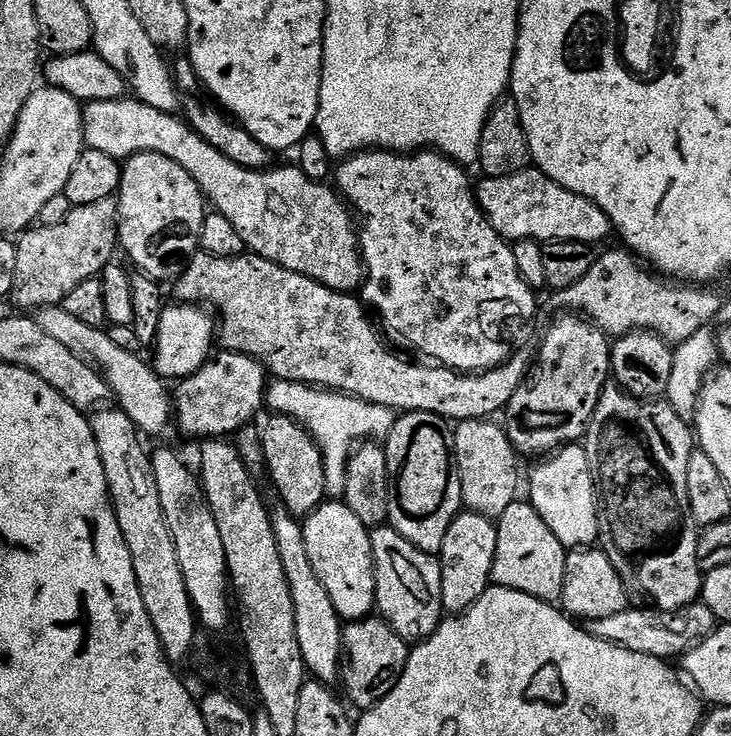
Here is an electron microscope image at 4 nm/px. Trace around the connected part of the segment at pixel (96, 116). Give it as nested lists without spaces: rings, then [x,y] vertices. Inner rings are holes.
[[[135,98],[94,102],[84,108],[84,143],[88,148],[98,150],[102,154],[110,154],[121,162],[139,152],[157,152],[178,162],[178,166],[182,166],[182,170],[186,170],[190,178],[198,182],[205,201],[215,211],[230,218],[230,222],[234,222],[234,230],[242,234],[245,249],[267,260],[273,260],[275,264],[281,264],[286,270],[294,270],[298,274],[309,276],[311,280],[317,280],[318,283],[336,292],[352,294],[361,287],[366,269],[364,261],[360,258],[358,224],[349,205],[331,187],[328,189],[327,183],[310,180],[296,166],[273,167],[271,170],[258,172],[238,166],[238,162],[230,162],[226,154],[218,154],[218,150],[214,150],[210,142],[203,140],[192,129],[191,124],[181,117],[180,121],[178,117],[179,115],[171,112],[154,110],[154,106],[146,106]]]

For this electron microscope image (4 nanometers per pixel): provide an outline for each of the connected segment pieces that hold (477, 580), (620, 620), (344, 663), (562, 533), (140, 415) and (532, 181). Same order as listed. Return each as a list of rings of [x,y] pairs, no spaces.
[[[461,511],[460,515],[450,522],[450,530],[446,530],[446,542],[442,542],[442,550],[438,553],[440,569],[442,570],[442,602],[444,611],[448,614],[459,614],[466,611],[492,584],[492,567],[494,566],[494,554],[498,550],[498,534],[496,524],[487,520],[477,512]]]
[[[697,602],[691,608],[681,608],[679,612],[665,612],[663,615],[655,608],[629,606],[622,614],[610,618],[587,621],[586,627],[591,636],[602,638],[611,644],[623,644],[625,648],[637,648],[642,654],[661,658],[683,657],[693,644],[700,643],[706,635],[704,620],[713,619],[712,611]]]
[[[379,618],[354,620],[345,623],[343,629],[344,651],[340,658],[343,695],[349,705],[357,704],[360,710],[374,708],[377,702],[386,698],[386,694],[390,694],[390,690],[394,690],[398,678],[402,678],[410,651],[409,641],[394,634],[391,626]]]
[[[565,444],[563,448],[551,453],[547,458],[541,459],[532,468],[532,477],[527,477],[527,499],[538,510],[538,518],[550,526],[550,534],[562,542],[566,550],[577,548],[591,548],[599,541],[600,527],[598,526],[598,506],[596,505],[596,480],[590,470],[590,462],[586,458],[586,450],[579,444]]]
[[[63,306],[41,308],[35,313],[34,319],[38,326],[42,326],[42,330],[46,330],[46,334],[51,334],[60,345],[66,346],[66,350],[78,354],[98,369],[108,383],[114,400],[116,396],[115,403],[145,437],[160,436],[168,427],[173,427],[174,413],[169,385],[149,361],[147,364],[143,360],[140,352],[122,349],[117,343],[113,343],[107,330],[89,326],[88,323],[74,318],[74,314],[66,314]]]
[[[535,166],[509,176],[484,176],[481,181],[474,188],[476,201],[503,240],[535,240],[541,245],[561,240],[599,246],[608,235],[613,235],[608,215],[593,200],[558,186]]]

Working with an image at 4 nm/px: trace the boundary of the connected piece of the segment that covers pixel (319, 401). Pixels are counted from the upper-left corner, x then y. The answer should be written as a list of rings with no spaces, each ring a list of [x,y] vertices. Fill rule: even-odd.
[[[273,379],[268,385],[266,408],[269,413],[298,422],[312,435],[322,452],[322,462],[326,466],[326,490],[332,498],[344,495],[346,466],[353,448],[369,438],[387,437],[397,418],[397,413],[391,408],[374,406],[344,392],[329,392],[327,388],[313,388],[310,384],[278,379]]]

